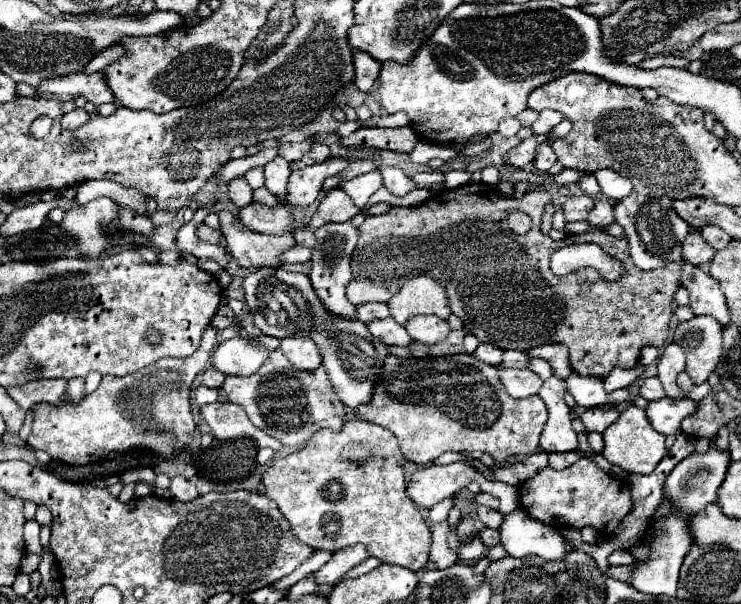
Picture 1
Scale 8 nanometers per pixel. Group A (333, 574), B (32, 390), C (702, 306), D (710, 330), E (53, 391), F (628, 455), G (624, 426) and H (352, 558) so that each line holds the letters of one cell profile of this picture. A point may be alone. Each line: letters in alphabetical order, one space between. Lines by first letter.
A H
B E
C
D
F G

